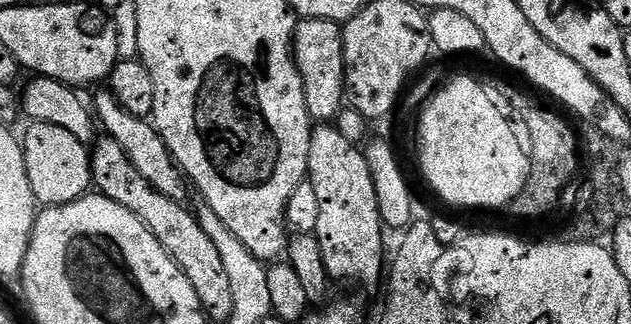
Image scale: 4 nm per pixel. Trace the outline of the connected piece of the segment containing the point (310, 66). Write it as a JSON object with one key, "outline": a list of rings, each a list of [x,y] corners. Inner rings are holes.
{"outline":[[[304,18],[297,21],[296,33],[292,35],[292,60],[296,63],[296,70],[302,80],[309,118],[320,124],[331,123],[342,109],[342,103],[346,98],[344,89],[344,36],[341,27],[335,22],[321,18]]]}

